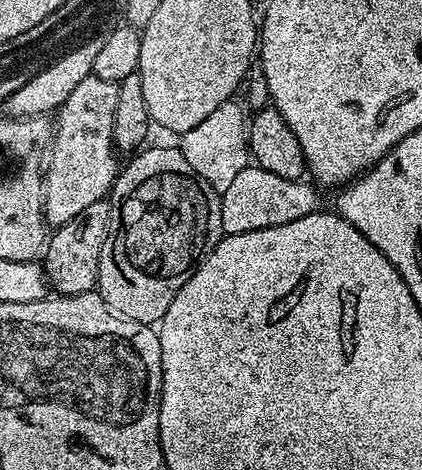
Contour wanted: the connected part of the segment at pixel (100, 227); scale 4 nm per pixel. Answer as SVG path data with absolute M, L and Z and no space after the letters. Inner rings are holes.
M105 200L90 204L86 212L81 214L74 229L56 228L51 231L42 254L42 265L48 279L49 287L57 295L87 294L96 290L98 264L102 256L102 244L108 235L108 225L112 215L111 201Z

